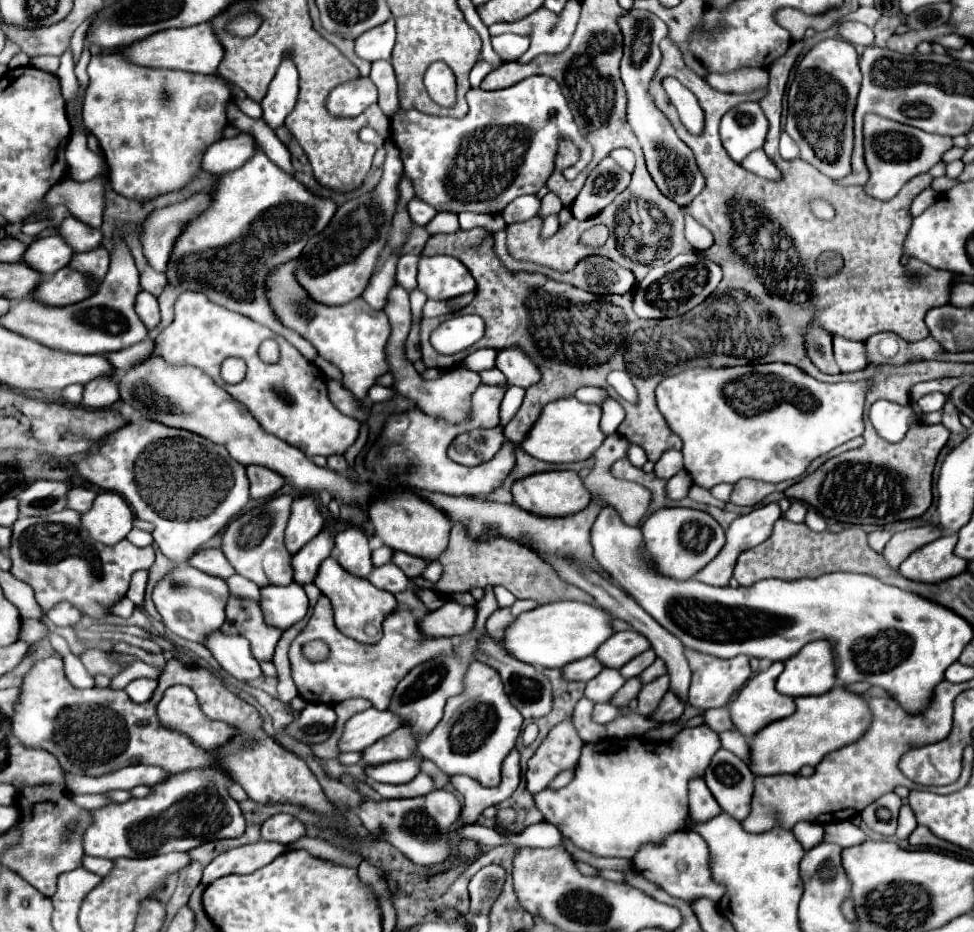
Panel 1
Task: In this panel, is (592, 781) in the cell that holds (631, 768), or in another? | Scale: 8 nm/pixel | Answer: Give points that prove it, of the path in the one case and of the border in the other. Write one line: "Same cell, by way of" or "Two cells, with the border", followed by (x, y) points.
Same cell, by way of (611, 780)

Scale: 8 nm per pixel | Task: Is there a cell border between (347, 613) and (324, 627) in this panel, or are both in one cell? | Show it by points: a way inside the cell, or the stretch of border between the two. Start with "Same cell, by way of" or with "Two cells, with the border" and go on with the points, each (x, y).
Two cells, with the border (322, 594), (331, 602), (337, 629), (343, 635), (352, 637), (361, 643), (373, 644), (379, 642), (380, 638), (382, 638), (383, 621), (398, 608)

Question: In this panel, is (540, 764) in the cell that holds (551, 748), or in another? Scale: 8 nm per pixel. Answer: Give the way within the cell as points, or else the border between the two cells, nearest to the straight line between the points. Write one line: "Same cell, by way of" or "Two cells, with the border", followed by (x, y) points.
Same cell, by way of (541, 754)

